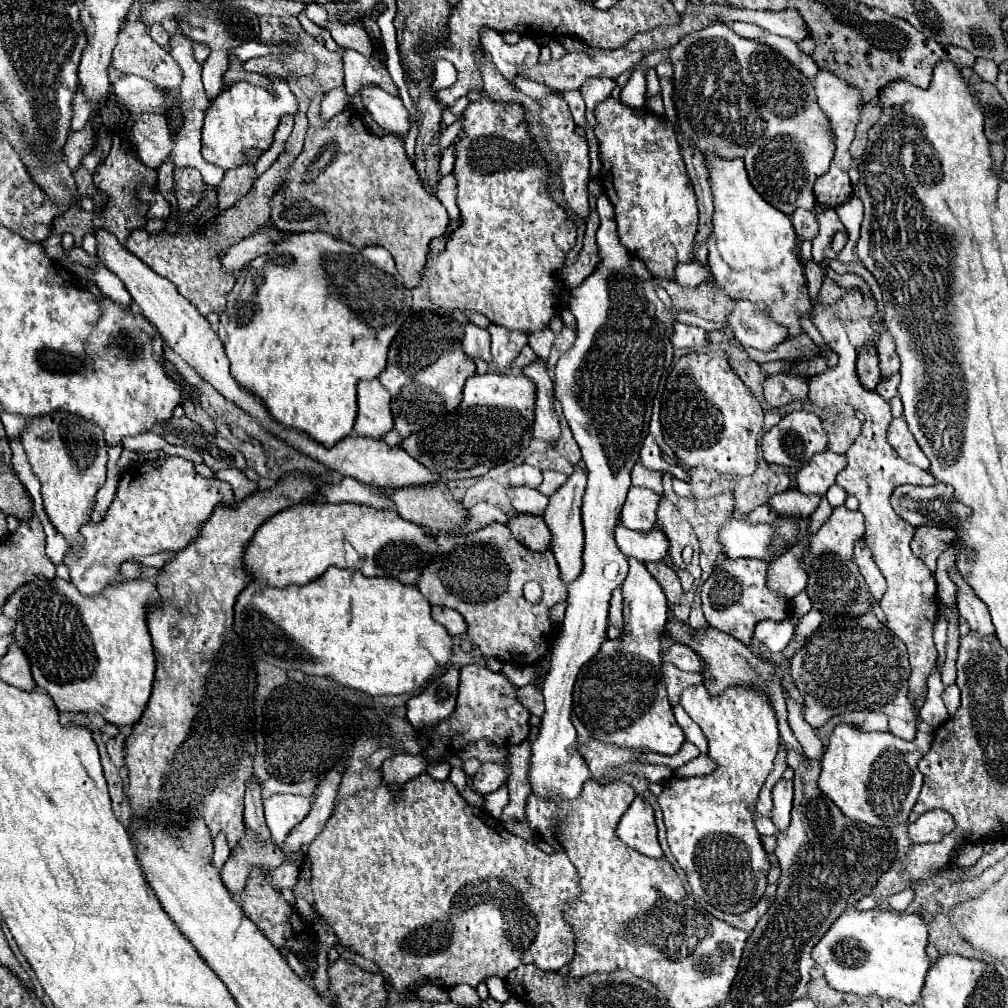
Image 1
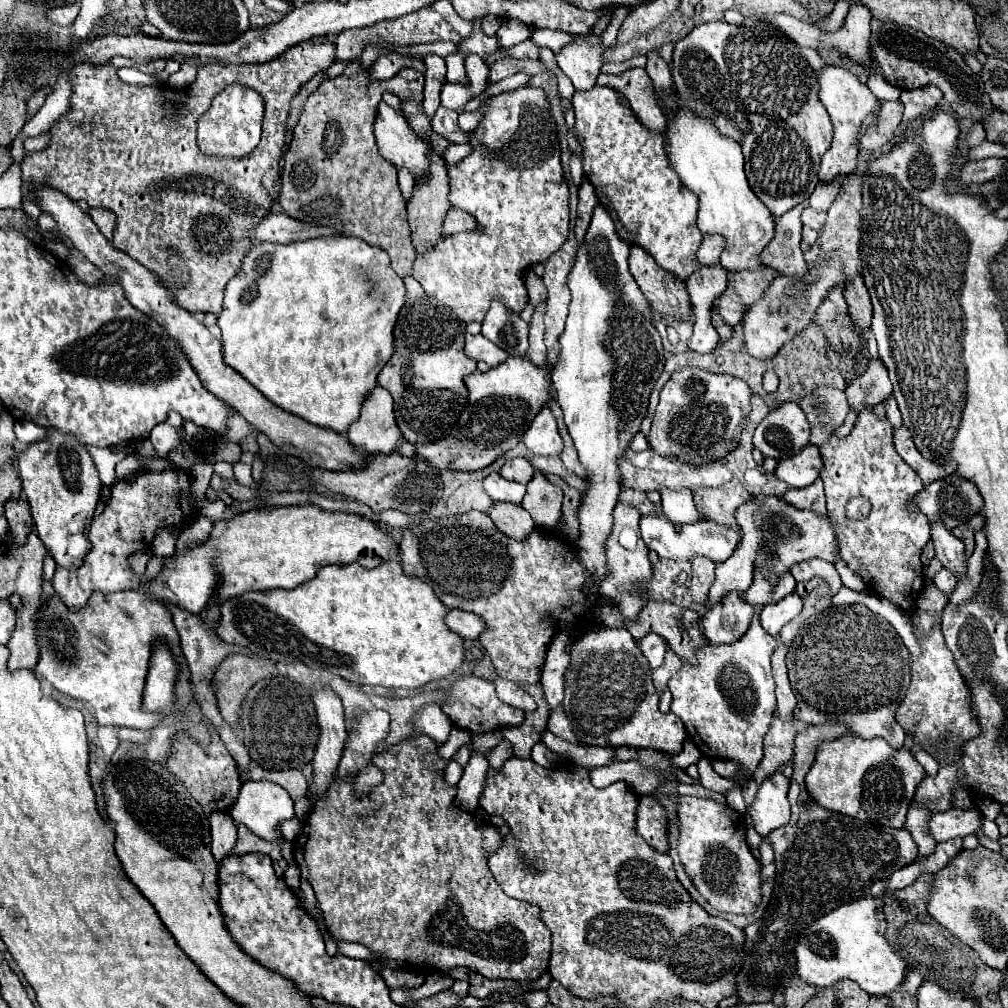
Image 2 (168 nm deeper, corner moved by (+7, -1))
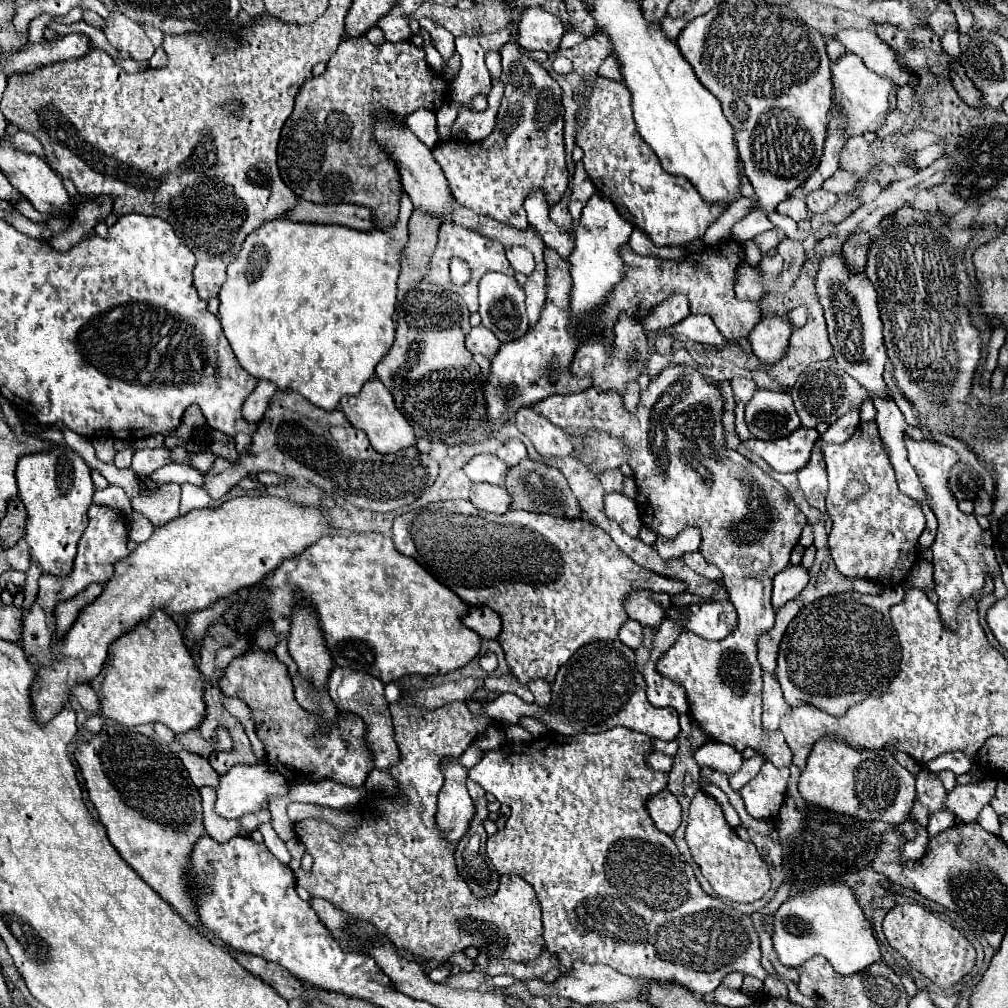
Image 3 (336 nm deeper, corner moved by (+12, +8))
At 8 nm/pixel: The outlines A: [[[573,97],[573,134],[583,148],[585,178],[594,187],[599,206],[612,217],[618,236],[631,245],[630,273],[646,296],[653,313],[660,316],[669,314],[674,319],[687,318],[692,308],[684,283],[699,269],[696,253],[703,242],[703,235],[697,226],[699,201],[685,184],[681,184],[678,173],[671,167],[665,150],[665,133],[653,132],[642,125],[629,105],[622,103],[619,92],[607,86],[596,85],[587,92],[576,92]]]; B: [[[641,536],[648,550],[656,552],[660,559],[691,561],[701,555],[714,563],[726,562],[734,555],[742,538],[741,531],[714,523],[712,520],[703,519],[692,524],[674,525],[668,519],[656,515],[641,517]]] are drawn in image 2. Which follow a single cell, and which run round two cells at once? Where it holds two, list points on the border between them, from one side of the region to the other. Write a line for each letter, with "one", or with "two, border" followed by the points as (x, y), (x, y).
A: two, border (631, 245), (634, 244), (641, 247), (659, 267), (665, 269), (683, 283)
B: one

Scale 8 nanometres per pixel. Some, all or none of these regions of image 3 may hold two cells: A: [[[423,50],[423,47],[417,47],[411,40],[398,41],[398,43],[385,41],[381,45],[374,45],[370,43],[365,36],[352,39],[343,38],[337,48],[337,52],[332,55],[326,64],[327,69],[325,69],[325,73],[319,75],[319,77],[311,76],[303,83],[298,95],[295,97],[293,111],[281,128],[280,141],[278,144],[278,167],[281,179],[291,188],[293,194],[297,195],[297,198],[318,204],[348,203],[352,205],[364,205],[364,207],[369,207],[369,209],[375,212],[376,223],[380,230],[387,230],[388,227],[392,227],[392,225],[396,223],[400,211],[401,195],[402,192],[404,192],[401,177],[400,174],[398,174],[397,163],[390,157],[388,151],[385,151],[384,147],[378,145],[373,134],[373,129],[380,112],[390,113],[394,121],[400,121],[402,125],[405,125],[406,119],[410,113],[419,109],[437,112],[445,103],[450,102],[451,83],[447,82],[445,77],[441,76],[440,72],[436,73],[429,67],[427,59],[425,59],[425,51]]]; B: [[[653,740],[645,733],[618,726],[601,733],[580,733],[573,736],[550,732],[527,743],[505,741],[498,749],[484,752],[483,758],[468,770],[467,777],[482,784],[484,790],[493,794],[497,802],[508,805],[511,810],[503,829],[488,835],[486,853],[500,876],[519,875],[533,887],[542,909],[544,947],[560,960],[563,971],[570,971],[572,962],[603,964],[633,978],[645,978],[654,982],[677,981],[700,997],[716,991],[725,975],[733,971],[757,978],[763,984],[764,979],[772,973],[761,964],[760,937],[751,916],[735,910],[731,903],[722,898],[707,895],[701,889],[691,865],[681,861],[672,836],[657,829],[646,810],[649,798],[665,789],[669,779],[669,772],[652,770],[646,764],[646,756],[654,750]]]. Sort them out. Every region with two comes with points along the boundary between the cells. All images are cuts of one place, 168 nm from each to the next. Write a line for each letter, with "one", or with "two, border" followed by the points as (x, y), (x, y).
A: one
B: one

